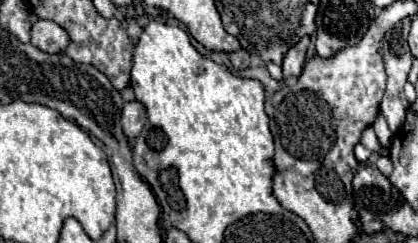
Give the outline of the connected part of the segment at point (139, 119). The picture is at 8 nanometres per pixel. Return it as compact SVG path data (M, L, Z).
M135 99L135 101L125 103L121 125L123 125L123 131L125 131L127 137L135 139L141 133L145 121L147 121L147 113L145 113L145 107L143 107L141 101Z

